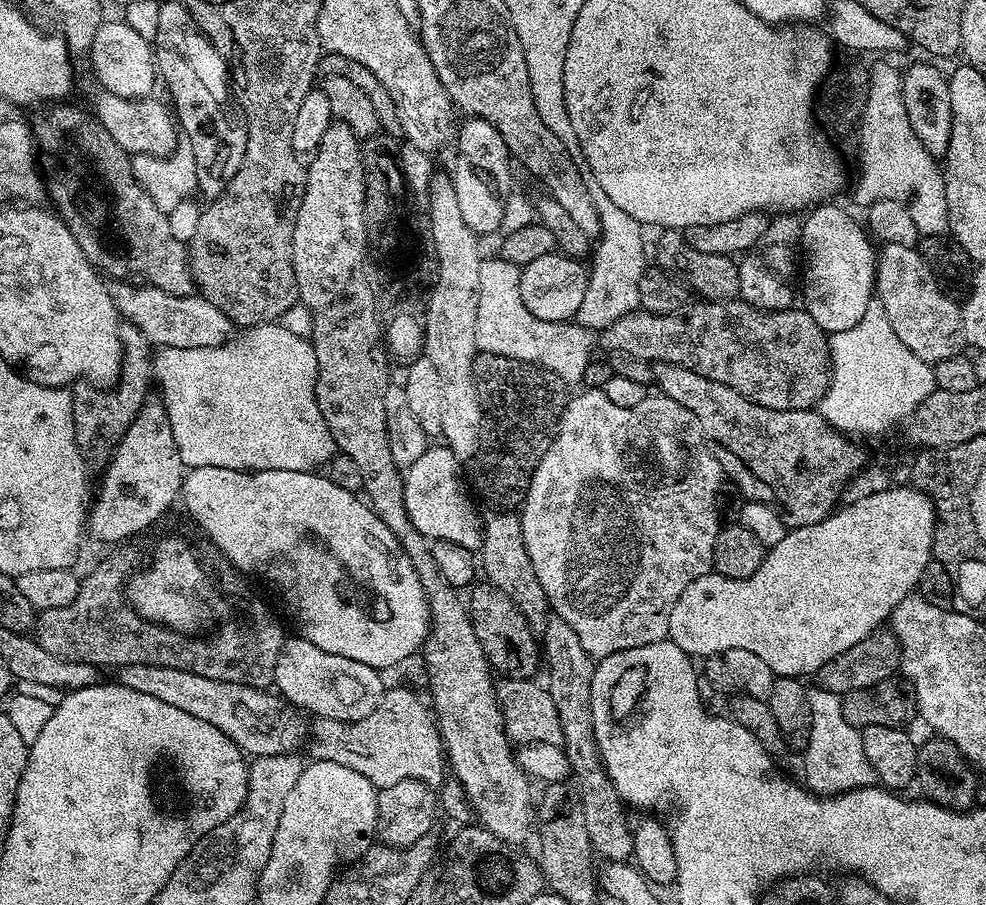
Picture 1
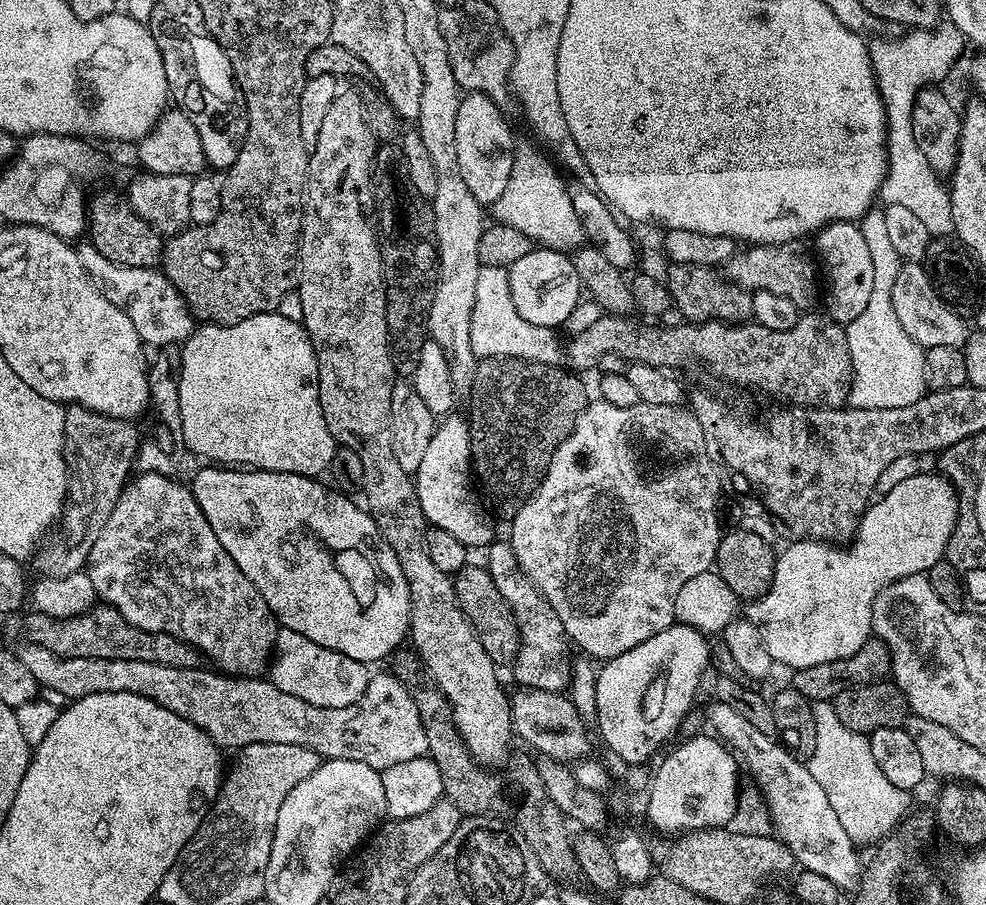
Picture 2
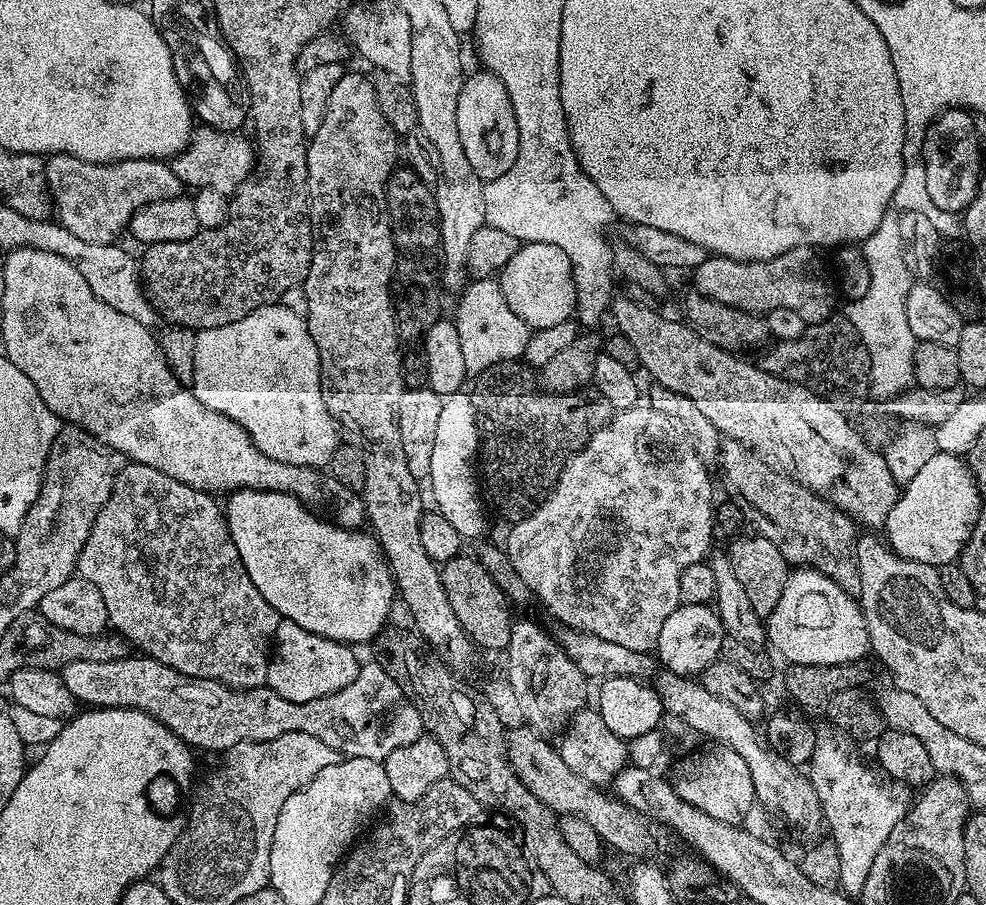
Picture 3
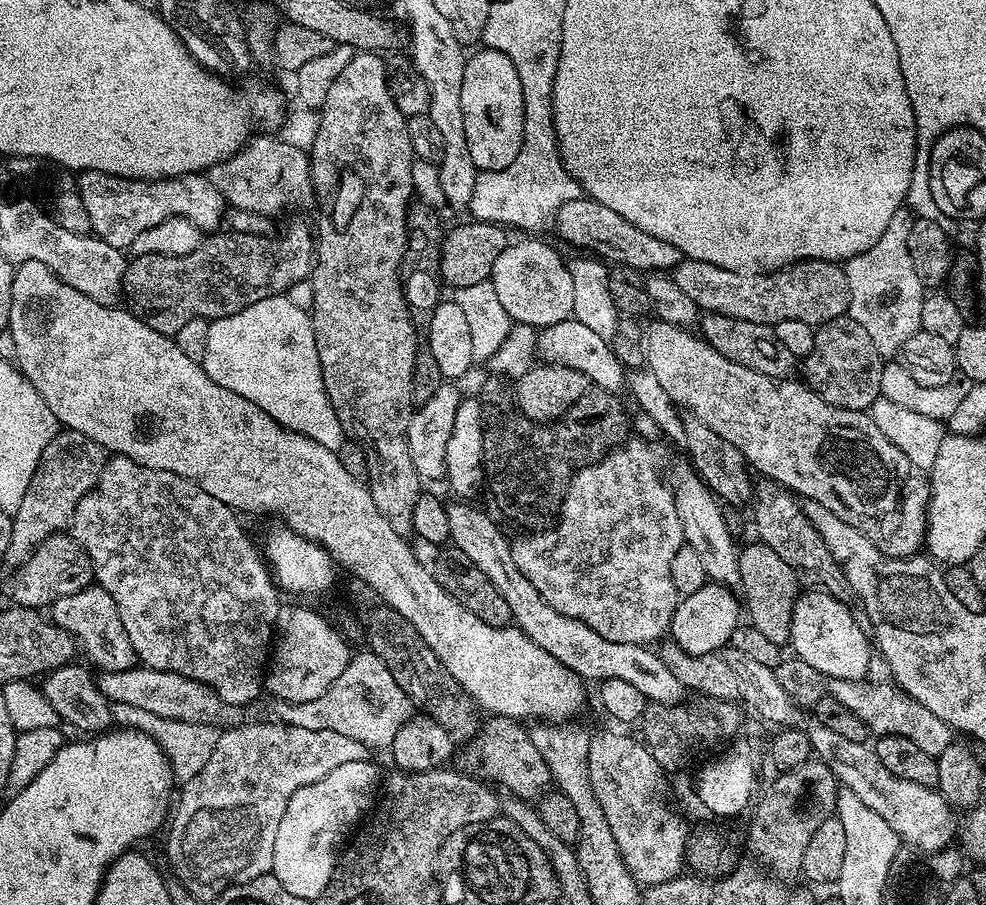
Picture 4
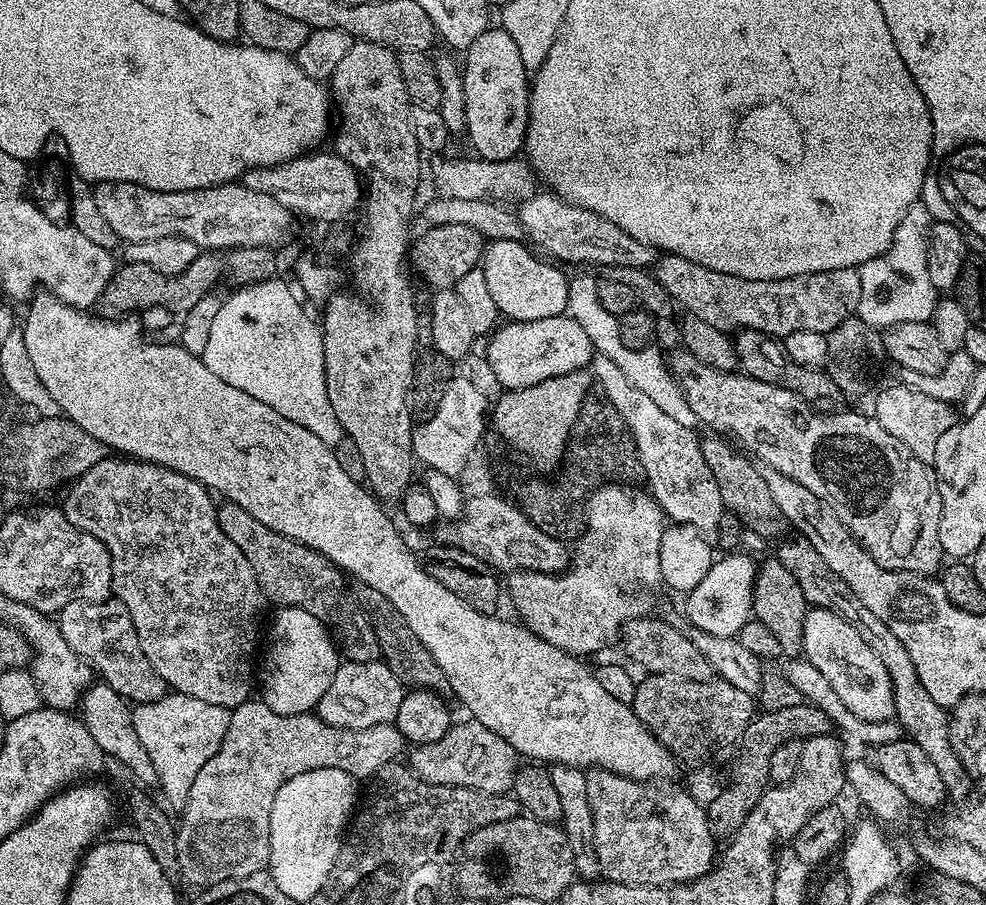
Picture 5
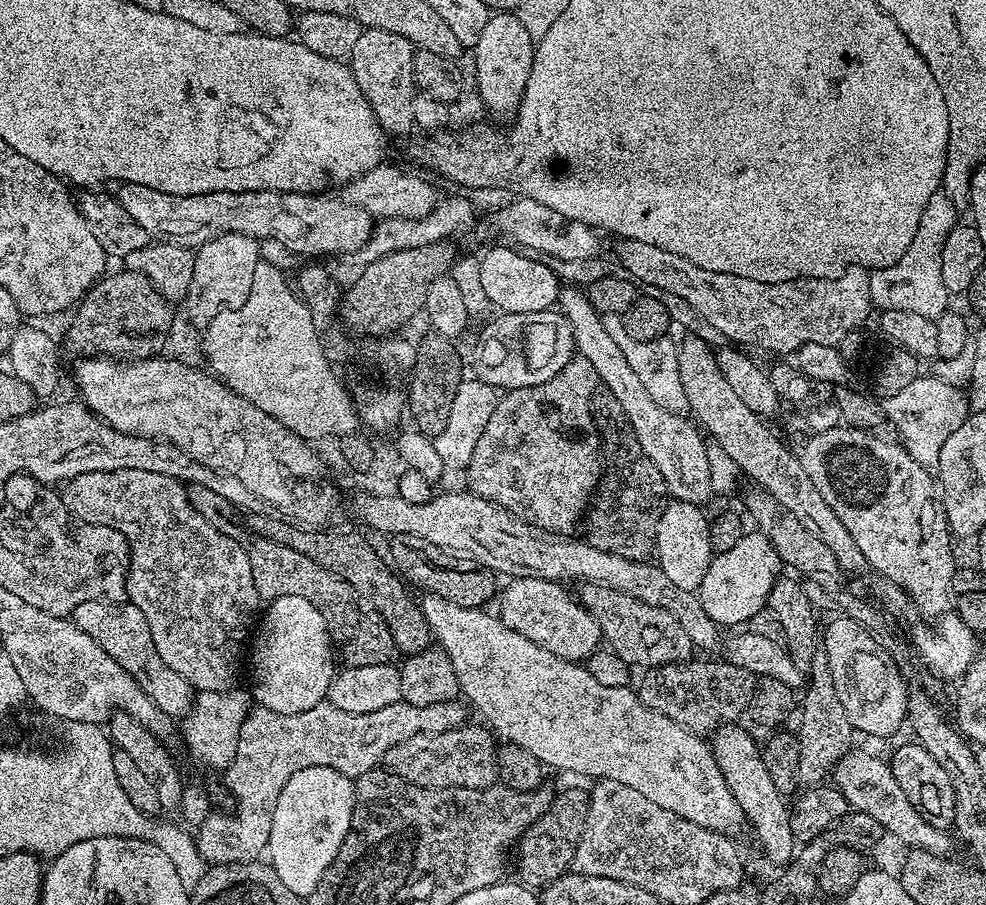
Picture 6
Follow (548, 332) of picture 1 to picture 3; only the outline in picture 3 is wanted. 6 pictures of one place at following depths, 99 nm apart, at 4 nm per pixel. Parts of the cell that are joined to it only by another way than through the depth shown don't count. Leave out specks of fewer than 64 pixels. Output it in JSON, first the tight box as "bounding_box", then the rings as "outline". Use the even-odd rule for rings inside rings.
{"bounding_box":[454,279,530,377],"outline":[[[473,279],[465,283],[460,295],[460,306],[454,315],[454,323],[458,338],[462,341],[462,354],[469,377],[481,376],[487,368],[503,360],[520,360],[527,348],[530,329],[522,318],[510,310],[500,289],[499,279]]]}

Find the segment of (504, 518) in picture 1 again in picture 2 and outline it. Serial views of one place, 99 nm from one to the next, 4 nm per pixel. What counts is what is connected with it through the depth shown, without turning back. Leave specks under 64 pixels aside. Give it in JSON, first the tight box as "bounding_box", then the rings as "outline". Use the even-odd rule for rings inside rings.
{"bounding_box":[486,539,574,693],"outline":[[[507,539],[499,540],[489,544],[486,549],[486,567],[490,578],[494,578],[494,586],[498,586],[502,598],[506,598],[518,626],[520,649],[510,671],[516,675],[520,688],[563,693],[572,677],[574,663],[573,657],[568,657],[570,641],[564,635],[564,627],[558,614],[554,614],[554,606],[546,602],[534,582],[530,582],[528,575],[518,566],[518,558],[514,558],[511,543]]]}

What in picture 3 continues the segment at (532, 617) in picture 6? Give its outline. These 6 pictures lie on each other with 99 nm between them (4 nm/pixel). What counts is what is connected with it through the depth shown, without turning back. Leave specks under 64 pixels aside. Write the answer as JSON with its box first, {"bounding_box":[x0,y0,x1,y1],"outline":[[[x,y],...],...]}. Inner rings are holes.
{"bounding_box":[506,406,714,653],"outline":[[[637,406],[617,411],[608,423],[584,441],[583,448],[576,449],[563,461],[560,477],[556,479],[556,487],[548,497],[538,505],[525,520],[517,520],[508,532],[506,551],[508,560],[514,566],[518,578],[522,578],[525,589],[532,592],[548,607],[548,612],[556,620],[564,623],[565,629],[573,632],[585,632],[598,638],[606,638],[606,642],[618,642],[618,646],[626,646],[626,650],[651,653],[658,642],[658,634],[662,634],[662,625],[666,618],[679,608],[682,570],[686,566],[701,563],[709,555],[714,544],[712,535],[712,480],[708,477],[709,465],[695,453],[694,446],[678,425],[664,414],[649,406]]]}

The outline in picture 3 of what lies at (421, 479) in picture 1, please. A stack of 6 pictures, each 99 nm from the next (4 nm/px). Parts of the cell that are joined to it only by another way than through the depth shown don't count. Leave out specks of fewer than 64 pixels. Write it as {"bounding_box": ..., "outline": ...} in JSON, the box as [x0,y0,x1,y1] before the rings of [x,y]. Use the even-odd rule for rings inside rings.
{"bounding_box":[427,390,488,541],"outline":[[[461,390],[445,396],[442,402],[442,415],[438,418],[434,455],[430,458],[427,483],[432,484],[435,511],[441,512],[465,541],[476,540],[488,532],[488,516],[484,513],[485,501],[482,499],[482,488],[478,483],[478,472],[474,467],[479,451],[480,431],[471,395]]]}

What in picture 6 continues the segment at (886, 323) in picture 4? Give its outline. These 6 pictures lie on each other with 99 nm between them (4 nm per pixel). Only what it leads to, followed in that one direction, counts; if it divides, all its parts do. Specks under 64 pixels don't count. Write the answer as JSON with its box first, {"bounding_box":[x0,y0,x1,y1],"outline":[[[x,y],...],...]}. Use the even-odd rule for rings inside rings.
{"bounding_box":[870,191,958,320],"outline":[[[943,191],[935,192],[922,210],[914,242],[894,262],[885,268],[875,269],[870,275],[870,298],[880,312],[886,310],[911,310],[931,320],[937,320],[942,313],[949,311],[950,293],[942,286],[942,246],[946,234],[958,223],[958,211]]]}

